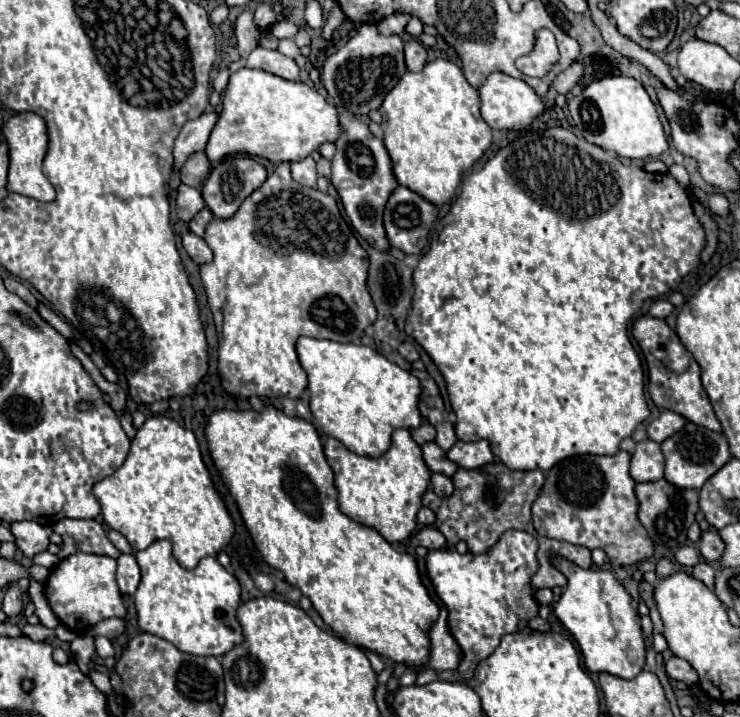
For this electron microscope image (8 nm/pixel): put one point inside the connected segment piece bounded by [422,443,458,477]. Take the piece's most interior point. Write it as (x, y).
(435, 458)

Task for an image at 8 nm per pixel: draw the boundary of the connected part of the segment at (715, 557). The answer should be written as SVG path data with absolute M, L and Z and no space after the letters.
M710 529L710 531L702 533L702 537L698 541L698 549L700 549L700 553L704 555L706 561L716 563L716 561L720 561L720 555L724 551L724 543L718 537L718 533L714 529Z

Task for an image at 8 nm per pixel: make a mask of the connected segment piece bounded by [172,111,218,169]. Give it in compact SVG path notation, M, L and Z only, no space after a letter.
M214 111L200 115L194 121L188 121L180 135L174 141L174 169L180 169L184 165L184 161L196 153L196 151L204 151L206 143L208 143L208 135L212 131L212 127L216 125L218 115Z

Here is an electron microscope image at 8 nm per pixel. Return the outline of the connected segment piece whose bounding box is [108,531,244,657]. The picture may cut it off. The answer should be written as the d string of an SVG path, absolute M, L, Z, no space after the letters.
M108 531L108 539L118 551L134 553L142 569L142 581L134 593L138 625L142 631L166 639L190 655L222 657L244 641L242 627L236 621L240 583L216 561L216 557L204 557L194 569L184 569L170 555L170 541L166 539L154 541L144 551L134 551L118 531Z

